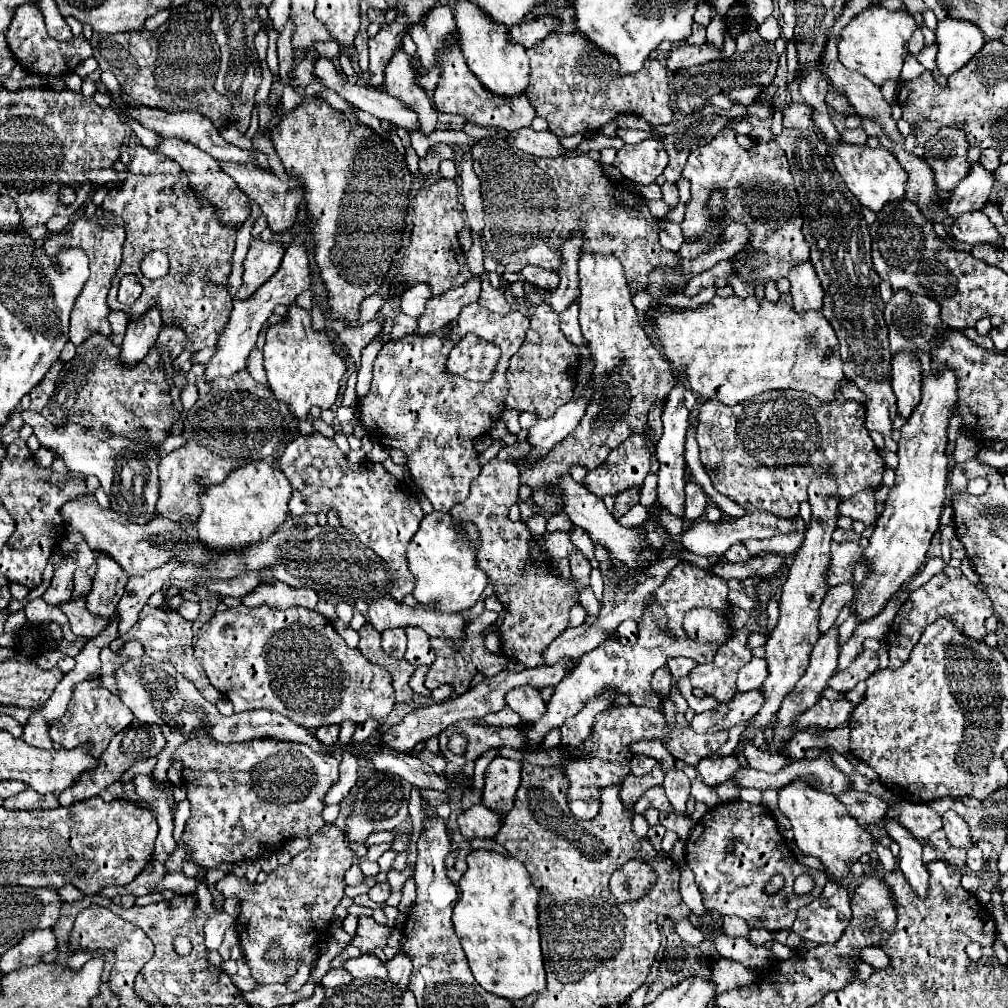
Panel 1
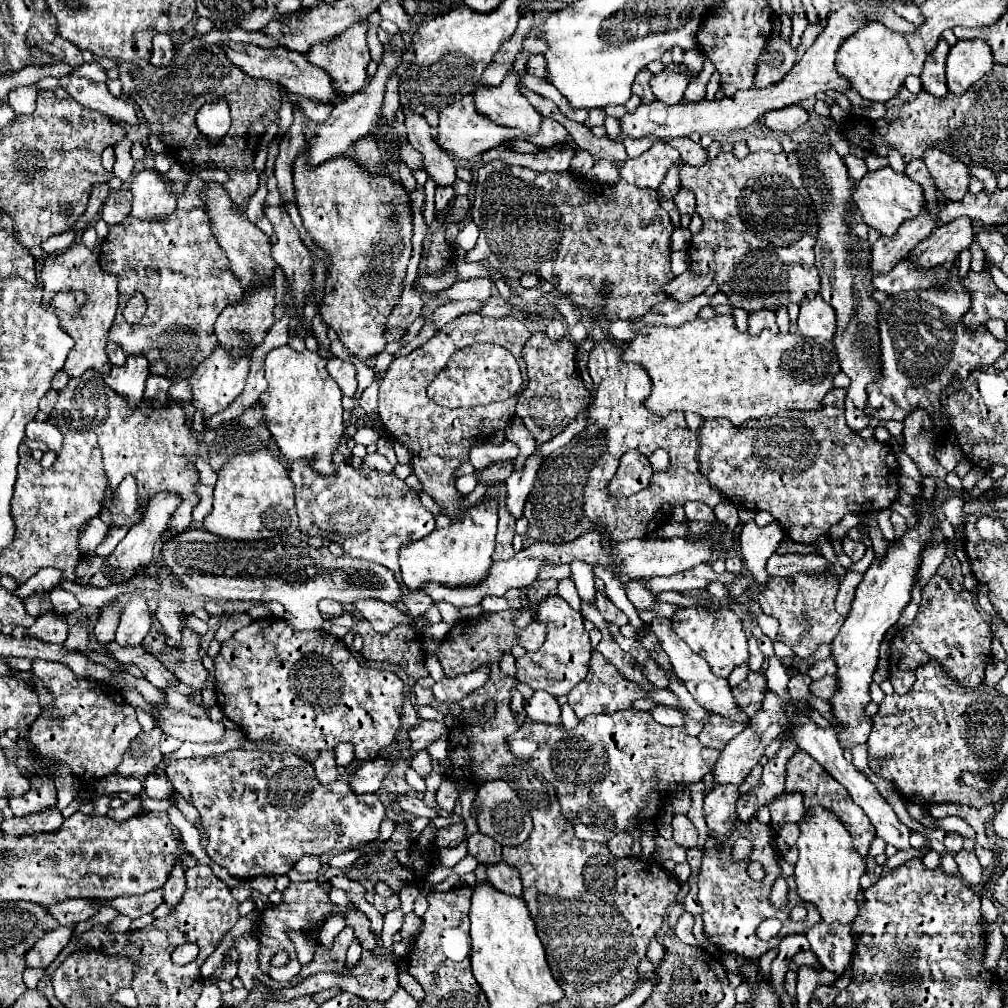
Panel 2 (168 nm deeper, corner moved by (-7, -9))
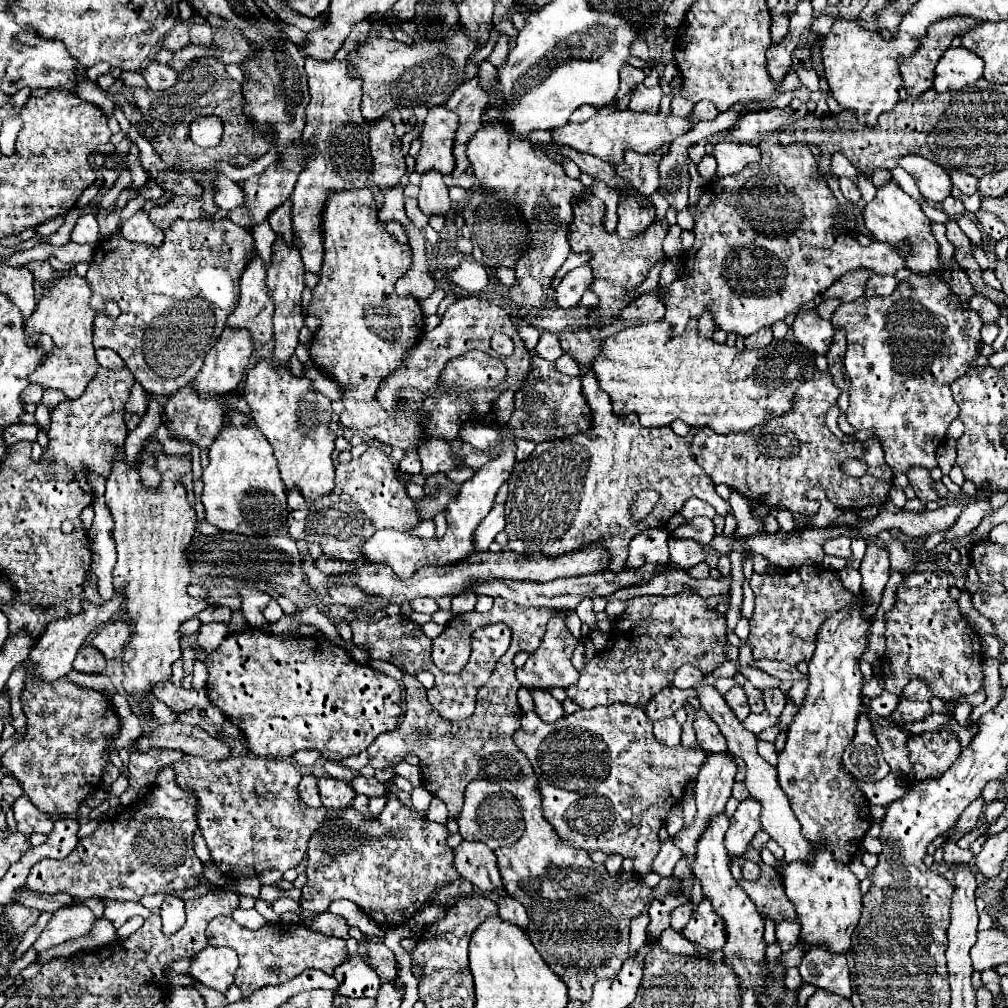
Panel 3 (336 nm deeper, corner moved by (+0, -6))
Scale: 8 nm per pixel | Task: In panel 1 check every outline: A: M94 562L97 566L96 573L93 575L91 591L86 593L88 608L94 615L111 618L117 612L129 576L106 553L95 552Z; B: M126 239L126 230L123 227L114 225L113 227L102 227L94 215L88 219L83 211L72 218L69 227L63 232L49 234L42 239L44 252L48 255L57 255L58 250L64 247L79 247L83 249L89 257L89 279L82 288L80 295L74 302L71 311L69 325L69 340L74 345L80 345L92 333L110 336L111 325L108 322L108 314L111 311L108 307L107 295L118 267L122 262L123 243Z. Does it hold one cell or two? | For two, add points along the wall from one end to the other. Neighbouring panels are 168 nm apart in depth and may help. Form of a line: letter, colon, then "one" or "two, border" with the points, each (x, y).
A: one
B: one

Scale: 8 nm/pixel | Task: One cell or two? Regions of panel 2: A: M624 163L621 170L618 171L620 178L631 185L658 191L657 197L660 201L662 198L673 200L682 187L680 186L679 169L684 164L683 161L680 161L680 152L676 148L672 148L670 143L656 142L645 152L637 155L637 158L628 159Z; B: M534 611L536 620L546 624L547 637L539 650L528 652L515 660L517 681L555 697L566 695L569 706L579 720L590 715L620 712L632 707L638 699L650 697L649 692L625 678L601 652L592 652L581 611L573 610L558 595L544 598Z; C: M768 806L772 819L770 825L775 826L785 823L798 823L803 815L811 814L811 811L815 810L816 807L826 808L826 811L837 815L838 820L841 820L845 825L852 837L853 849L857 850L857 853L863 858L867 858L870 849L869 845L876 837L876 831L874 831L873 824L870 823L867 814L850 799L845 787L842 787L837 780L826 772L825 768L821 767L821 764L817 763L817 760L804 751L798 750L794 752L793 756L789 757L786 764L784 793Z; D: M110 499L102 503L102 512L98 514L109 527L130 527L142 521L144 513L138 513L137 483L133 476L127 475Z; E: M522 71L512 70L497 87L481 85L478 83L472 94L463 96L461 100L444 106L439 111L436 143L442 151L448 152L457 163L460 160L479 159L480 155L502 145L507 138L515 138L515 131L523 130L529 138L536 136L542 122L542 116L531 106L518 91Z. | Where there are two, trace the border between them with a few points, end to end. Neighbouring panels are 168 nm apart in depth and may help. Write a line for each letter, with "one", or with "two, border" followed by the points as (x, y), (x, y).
A: two, border (679, 161), (667, 172), (658, 190)
B: two, border (592, 652), (589, 658), (587, 674), (567, 696)
C: two, border (784, 793), (799, 794), (805, 813)
D: one
E: two, border (472, 94), (473, 106), (479, 114), (495, 123), (515, 130)

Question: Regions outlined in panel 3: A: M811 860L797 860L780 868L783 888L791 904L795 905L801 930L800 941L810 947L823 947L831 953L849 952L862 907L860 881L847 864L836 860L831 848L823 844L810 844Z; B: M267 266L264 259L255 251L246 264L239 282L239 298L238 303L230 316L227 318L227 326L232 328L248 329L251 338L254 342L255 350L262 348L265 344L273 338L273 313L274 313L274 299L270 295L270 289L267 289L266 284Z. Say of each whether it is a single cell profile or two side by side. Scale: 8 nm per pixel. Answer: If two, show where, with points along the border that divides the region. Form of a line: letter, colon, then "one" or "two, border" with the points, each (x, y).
A: one
B: one

